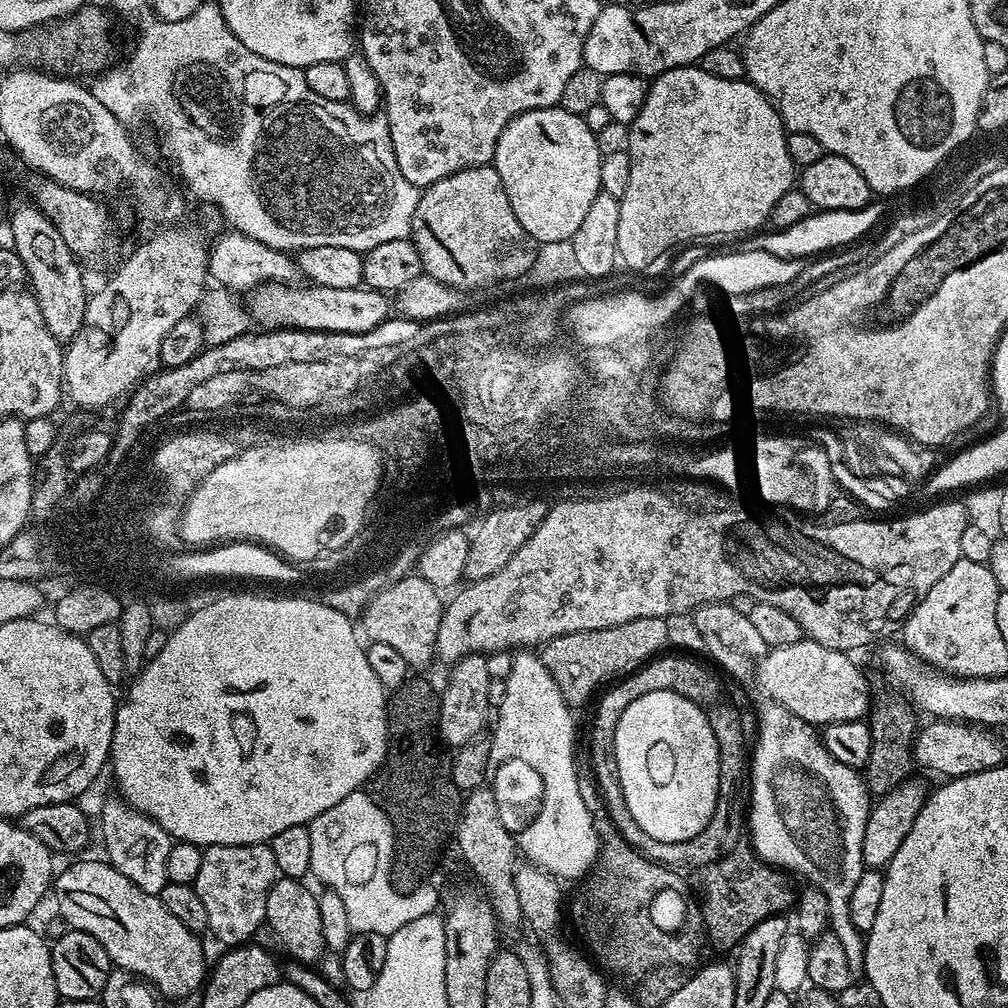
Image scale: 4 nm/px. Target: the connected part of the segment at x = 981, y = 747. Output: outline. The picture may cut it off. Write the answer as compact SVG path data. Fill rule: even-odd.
M933 719L916 733L914 760L917 765L929 768L932 772L941 772L941 777L978 774L982 770L999 768L1005 763L1004 744L988 726L969 724L958 720Z

